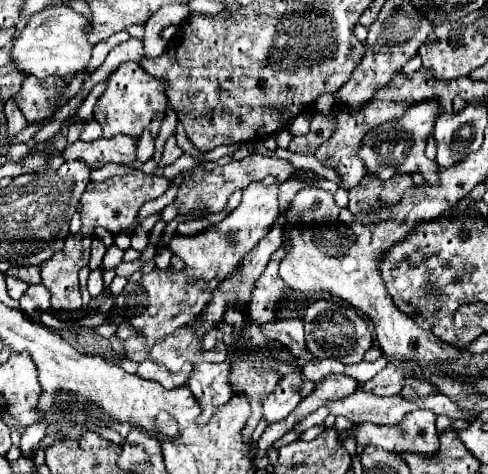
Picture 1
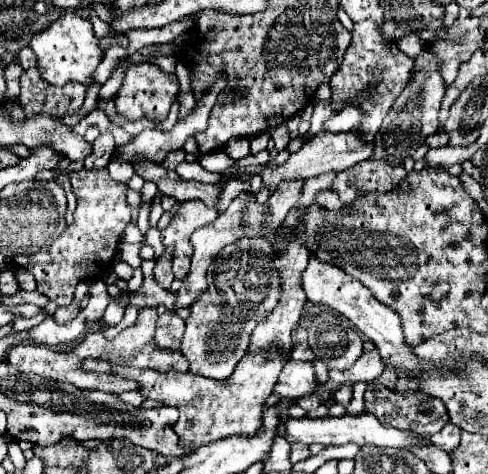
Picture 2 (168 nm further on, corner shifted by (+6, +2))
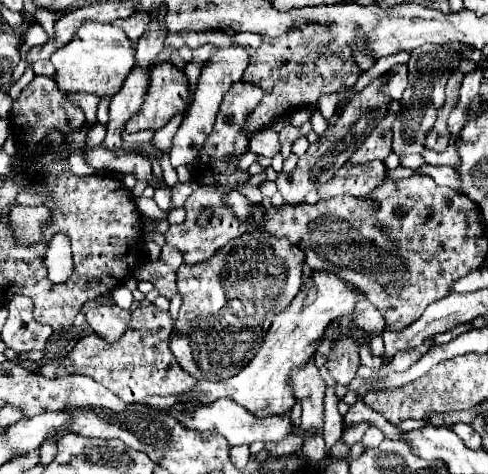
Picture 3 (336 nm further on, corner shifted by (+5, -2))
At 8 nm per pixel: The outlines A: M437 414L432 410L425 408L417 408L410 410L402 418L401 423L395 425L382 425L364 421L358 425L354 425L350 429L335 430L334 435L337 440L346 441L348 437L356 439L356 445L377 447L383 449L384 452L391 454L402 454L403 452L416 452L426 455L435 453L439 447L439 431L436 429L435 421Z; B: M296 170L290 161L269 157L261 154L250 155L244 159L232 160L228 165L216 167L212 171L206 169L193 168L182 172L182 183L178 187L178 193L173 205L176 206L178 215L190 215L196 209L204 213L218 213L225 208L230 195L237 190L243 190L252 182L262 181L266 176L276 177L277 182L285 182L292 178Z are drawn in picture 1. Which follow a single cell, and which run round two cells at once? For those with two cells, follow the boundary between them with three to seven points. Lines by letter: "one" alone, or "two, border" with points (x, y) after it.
A: one
B: one

